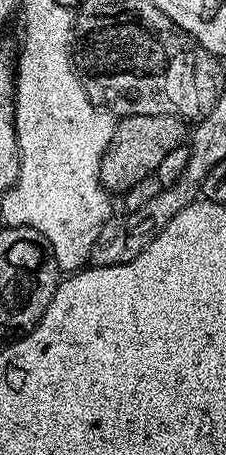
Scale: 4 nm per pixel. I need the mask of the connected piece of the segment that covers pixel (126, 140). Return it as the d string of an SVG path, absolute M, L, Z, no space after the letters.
M128 114L120 117L115 124L115 131L109 140L109 144L103 153L103 159L99 165L99 185L112 195L119 196L137 180L145 180L155 172L155 169L165 160L165 155L173 152L184 141L184 119L174 118L171 114L161 116L137 116Z

